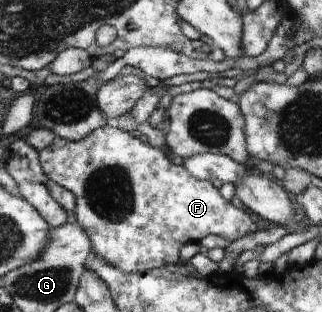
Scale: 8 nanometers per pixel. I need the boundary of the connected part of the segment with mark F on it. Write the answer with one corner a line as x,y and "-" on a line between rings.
111,124
97,129
83,141
59,136
51,147
40,151
40,157
52,181
67,187
77,196
77,221
91,237
94,254
107,259
125,273
147,273
176,263
183,245
200,242
209,235
223,237
228,244
257,231
251,215
225,201
212,181
197,179
185,166
173,165
161,149
141,142
138,134

